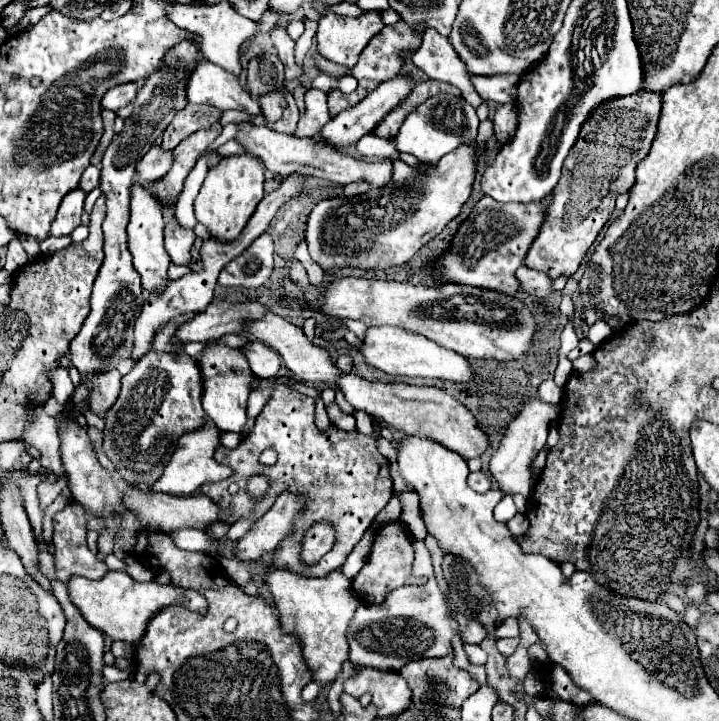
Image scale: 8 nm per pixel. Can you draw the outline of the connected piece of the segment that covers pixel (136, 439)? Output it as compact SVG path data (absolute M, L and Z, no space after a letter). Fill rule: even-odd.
M144 354L132 370L122 378L118 402L106 412L104 454L114 462L120 476L130 486L152 486L170 460L176 440L204 426L204 410L200 406L202 380L196 358L188 354Z

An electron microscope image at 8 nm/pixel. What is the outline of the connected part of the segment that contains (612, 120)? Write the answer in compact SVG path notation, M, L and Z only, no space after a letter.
M610 100L594 110L588 122L584 122L578 142L566 156L562 178L554 188L546 212L546 220L538 238L532 242L526 266L554 278L572 276L602 226L614 212L614 200L634 184L636 164L648 154L656 136L660 102L630 102Z

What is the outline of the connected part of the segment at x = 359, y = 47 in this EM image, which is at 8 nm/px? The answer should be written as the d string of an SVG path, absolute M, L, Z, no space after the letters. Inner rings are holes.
M364 12L360 18L326 14L318 26L318 54L326 60L352 68L368 42L384 28L378 12Z

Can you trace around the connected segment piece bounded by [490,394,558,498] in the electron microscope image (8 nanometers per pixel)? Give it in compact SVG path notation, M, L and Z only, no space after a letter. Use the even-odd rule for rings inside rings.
M538 394L530 396L528 402L524 402L522 410L508 424L498 452L490 460L490 472L492 472L494 480L500 484L500 490L504 490L506 494L522 494L526 498L530 496L532 486L534 486L534 480L532 480L532 474L530 474L530 464L532 464L534 456L538 454L538 450L546 444L548 426L556 418L558 418L556 406L542 402Z

